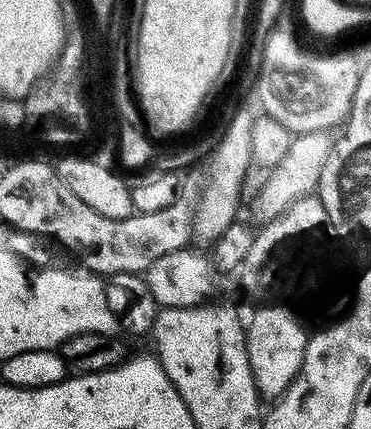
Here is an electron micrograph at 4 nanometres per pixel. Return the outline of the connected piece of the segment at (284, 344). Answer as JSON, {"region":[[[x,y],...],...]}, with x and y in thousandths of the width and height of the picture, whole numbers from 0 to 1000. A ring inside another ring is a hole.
{"region":[[[720,711],[712,720],[693,723],[679,734],[677,748],[671,739],[660,765],[666,769],[666,834],[701,928],[749,930],[806,872],[806,858],[822,837],[830,769],[817,769],[817,758],[795,741],[792,725],[771,720],[763,711]]]}

